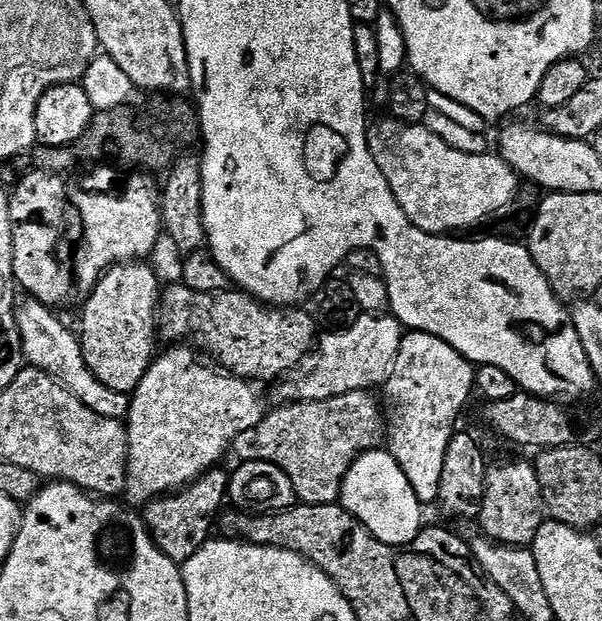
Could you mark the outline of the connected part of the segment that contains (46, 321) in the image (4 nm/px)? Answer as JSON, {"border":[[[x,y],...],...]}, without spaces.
{"border":[[[34,298],[27,300],[24,308],[19,308],[16,315],[16,328],[22,343],[25,362],[31,367],[49,374],[74,398],[84,402],[96,415],[108,421],[122,421],[130,411],[130,397],[104,387],[90,374],[83,363],[81,340],[53,314],[49,306],[42,305]]]}

